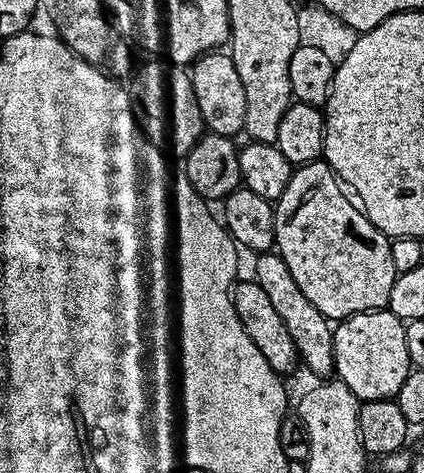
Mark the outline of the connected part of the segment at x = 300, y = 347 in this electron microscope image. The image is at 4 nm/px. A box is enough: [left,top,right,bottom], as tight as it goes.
[254,252,334,376]

